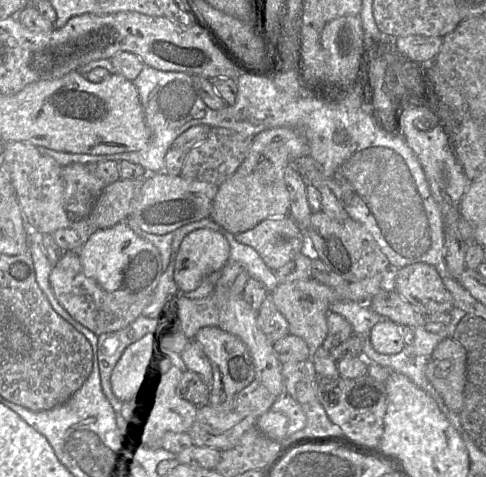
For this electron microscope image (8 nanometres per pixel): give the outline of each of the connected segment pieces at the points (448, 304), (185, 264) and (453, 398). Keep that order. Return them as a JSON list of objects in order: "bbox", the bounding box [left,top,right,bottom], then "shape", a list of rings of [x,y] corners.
[{"bbox":[395,263,454,316],"shape":[[[425,263],[407,265],[397,271],[395,290],[425,316],[448,312],[454,308],[453,298],[445,287],[438,269]]]},{"bbox":[174,229,230,295],"shape":[[[210,229],[186,235],[174,262],[174,279],[183,295],[192,295],[201,282],[228,263],[230,245],[225,236]]]},{"bbox":[425,338,466,413],"shape":[[[446,338],[436,346],[425,369],[428,381],[456,413],[464,403],[466,362],[465,348],[454,338]]]}]

